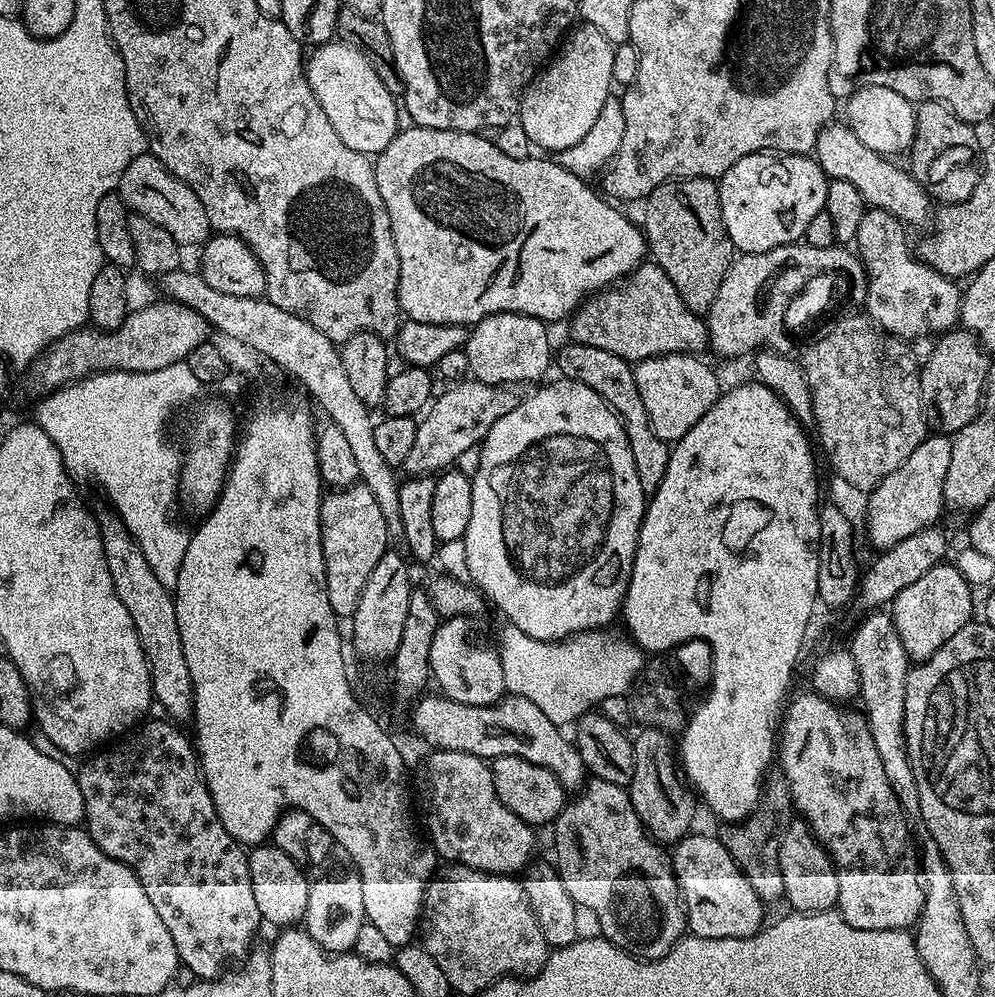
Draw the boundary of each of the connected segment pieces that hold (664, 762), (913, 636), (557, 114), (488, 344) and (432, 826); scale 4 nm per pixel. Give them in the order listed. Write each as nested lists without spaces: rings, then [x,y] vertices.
[[[641,727],[639,731],[632,740],[634,778],[626,789],[633,802],[633,809],[644,823],[649,836],[661,845],[672,846],[689,835],[691,828],[688,827],[692,824],[697,801],[689,785],[682,779],[673,737],[659,728]]]
[[[941,562],[895,596],[890,605],[890,615],[909,661],[929,660],[942,646],[946,646],[946,642],[950,642],[950,638],[954,638],[954,634],[958,634],[958,630],[973,623],[972,592],[973,585],[962,578],[955,563]]]
[[[581,23],[567,33],[566,39],[559,45],[558,51],[547,61],[546,67],[532,81],[524,99],[520,101],[518,123],[522,130],[531,138],[537,149],[545,148],[545,153],[564,152],[567,148],[580,142],[590,126],[597,121],[603,104],[614,92],[612,71],[614,70],[614,45],[608,41],[606,34],[594,30],[594,26]]]
[[[517,312],[490,314],[471,325],[463,346],[471,379],[505,386],[528,384],[531,380],[543,381],[548,364],[550,368],[554,360],[554,347],[548,341],[548,328],[545,321]]]
[[[432,750],[427,754],[429,756],[421,762],[420,769],[416,772],[416,796],[420,799],[421,810],[424,811],[424,824],[428,827],[429,836],[427,839],[437,857],[444,859],[445,856],[445,861],[464,864],[479,872],[516,874],[519,868],[527,869],[528,859],[536,848],[533,825],[502,806],[494,790],[491,767],[480,757],[465,752]]]

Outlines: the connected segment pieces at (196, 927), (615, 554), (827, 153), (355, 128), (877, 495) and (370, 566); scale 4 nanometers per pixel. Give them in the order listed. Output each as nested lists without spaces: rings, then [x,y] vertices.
[[[164,718],[152,719],[145,719],[115,742],[93,751],[78,768],[84,799],[83,823],[92,841],[107,856],[134,870],[142,890],[146,890],[146,898],[154,902],[158,918],[162,918],[166,930],[170,930],[170,938],[174,938],[181,965],[189,968],[193,977],[215,980],[233,962],[243,961],[254,947],[252,939],[256,931],[262,928],[250,886],[248,852],[222,826],[214,810],[214,802],[200,775],[193,741],[189,737],[187,740],[175,723]]]
[[[556,378],[556,381],[554,381],[554,382],[553,382],[553,384],[548,384],[548,385],[547,385],[547,384],[548,384],[548,383],[545,383],[545,384],[544,384],[544,385],[543,385],[543,386],[540,386],[540,387],[544,387],[544,386],[545,386],[545,388],[540,388],[540,389],[538,389],[538,390],[537,390],[537,392],[532,392],[532,393],[530,393],[530,394],[529,394],[529,396],[528,396],[528,397],[527,397],[527,396],[526,396],[526,395],[525,395],[525,396],[524,396],[524,397],[523,397],[523,399],[521,399],[521,401],[520,401],[520,404],[519,404],[519,405],[518,405],[518,406],[514,406],[514,410],[510,410],[510,414],[505,414],[505,415],[504,415],[504,417],[502,417],[502,418],[498,418],[498,422],[494,422],[494,426],[490,426],[490,430],[489,430],[489,431],[488,431],[488,433],[487,433],[487,434],[486,434],[486,438],[485,438],[485,439],[484,439],[484,441],[482,441],[482,443],[481,443],[481,444],[480,444],[480,445],[479,445],[479,450],[480,450],[480,465],[479,465],[479,466],[478,466],[478,470],[477,470],[477,472],[476,472],[476,473],[474,473],[474,474],[472,474],[472,475],[471,475],[471,477],[472,477],[472,501],[471,501],[471,502],[470,502],[470,526],[466,526],[466,534],[465,534],[465,535],[464,535],[464,539],[463,539],[463,541],[462,541],[462,543],[464,543],[464,545],[465,545],[465,546],[466,546],[466,566],[467,566],[467,567],[468,567],[468,580],[469,580],[469,581],[471,581],[471,583],[472,583],[472,584],[473,584],[473,585],[475,585],[475,587],[476,587],[476,588],[477,588],[477,589],[479,589],[479,591],[480,591],[480,592],[481,592],[481,593],[482,593],[482,596],[483,596],[483,599],[484,599],[484,600],[485,600],[485,601],[487,601],[487,603],[488,603],[488,604],[489,604],[489,605],[491,605],[491,607],[492,607],[492,604],[493,604],[493,606],[494,606],[494,607],[496,607],[496,608],[497,608],[497,610],[498,610],[498,611],[500,611],[500,612],[501,612],[501,614],[502,614],[502,615],[504,615],[504,616],[505,616],[505,617],[504,617],[504,618],[503,618],[503,619],[504,619],[504,620],[505,620],[505,621],[507,621],[507,623],[510,623],[510,624],[513,624],[513,625],[514,625],[514,626],[518,626],[518,630],[522,630],[522,634],[526,634],[526,635],[527,635],[527,636],[529,636],[529,637],[530,637],[530,638],[538,638],[538,639],[539,639],[539,640],[567,640],[567,639],[568,639],[568,637],[569,637],[569,636],[575,636],[575,635],[577,635],[577,634],[583,634],[583,633],[586,633],[586,632],[591,632],[591,631],[593,631],[593,630],[604,630],[604,629],[600,629],[600,628],[604,628],[604,627],[606,627],[606,626],[607,626],[607,624],[608,624],[608,623],[610,623],[610,622],[611,622],[611,620],[612,620],[612,619],[614,619],[614,618],[615,618],[615,616],[616,616],[616,619],[617,619],[617,617],[619,617],[619,616],[620,616],[620,615],[621,615],[621,612],[622,612],[622,609],[623,609],[623,607],[624,607],[624,596],[625,596],[625,594],[626,594],[626,593],[627,593],[627,592],[628,592],[628,583],[629,583],[629,582],[630,582],[630,574],[631,574],[631,573],[632,573],[632,567],[633,567],[633,566],[634,566],[634,558],[635,558],[635,557],[636,557],[636,547],[637,547],[637,546],[638,546],[638,534],[639,534],[639,533],[640,533],[640,524],[641,524],[641,523],[642,523],[642,522],[643,522],[643,520],[644,520],[644,509],[645,509],[645,507],[646,507],[646,494],[645,494],[645,492],[644,492],[644,491],[643,491],[643,490],[642,490],[642,482],[638,482],[638,470],[634,470],[634,454],[630,454],[630,442],[629,442],[629,441],[628,441],[628,439],[627,439],[627,438],[626,438],[626,430],[625,430],[625,429],[624,429],[624,427],[623,427],[623,426],[622,426],[622,422],[621,422],[621,421],[620,421],[620,419],[618,419],[618,417],[616,417],[616,411],[614,411],[614,410],[613,410],[613,408],[612,408],[612,407],[610,407],[610,405],[608,405],[608,404],[607,404],[607,403],[606,403],[606,402],[605,402],[605,401],[604,401],[604,399],[603,399],[603,398],[601,398],[601,397],[600,397],[600,396],[599,396],[599,395],[598,395],[598,394],[594,394],[594,390],[590,390],[590,386],[586,386],[586,385],[585,385],[585,384],[583,384],[583,383],[582,383],[582,382],[578,382],[578,381],[577,381],[577,380],[565,380],[565,379],[563,379],[563,378]]]
[[[833,122],[821,130],[814,149],[814,159],[820,163],[829,180],[850,182],[857,187],[865,205],[886,210],[905,226],[929,227],[934,216],[934,201],[928,191],[912,177],[907,167],[899,168],[889,157],[880,156],[870,150],[870,146],[865,146],[847,123]]]
[[[329,42],[313,47],[311,52],[306,60],[310,90],[314,90],[318,106],[322,106],[326,118],[330,118],[334,134],[338,134],[350,150],[365,154],[386,150],[398,131],[398,114],[395,113],[397,97],[382,86],[382,78],[374,74],[374,66],[370,66],[370,62],[366,62],[366,58],[362,58],[362,54],[349,44]]]
[[[929,434],[924,441],[894,470],[894,474],[886,474],[886,478],[874,489],[874,494],[868,500],[868,536],[876,550],[883,550],[902,542],[902,538],[910,538],[910,534],[918,534],[918,530],[931,528],[937,523],[940,511],[945,511],[944,487],[946,486],[946,472],[950,470],[951,439],[944,434]]]
[[[361,482],[329,491],[321,499],[320,529],[330,606],[338,618],[351,618],[358,606],[362,586],[366,586],[366,578],[370,578],[370,570],[374,570],[374,566],[378,566],[378,558],[389,551],[390,529],[382,518],[376,499]]]

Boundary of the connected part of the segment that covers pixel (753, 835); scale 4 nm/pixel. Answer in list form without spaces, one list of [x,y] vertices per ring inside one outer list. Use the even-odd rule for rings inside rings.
[[[776,766],[764,777],[764,786],[760,793],[759,805],[745,820],[733,823],[722,833],[726,850],[734,858],[736,865],[746,874],[750,886],[754,886],[754,894],[765,902],[780,900],[784,895],[782,874],[780,873],[780,843],[788,825],[794,819],[790,782],[786,778],[784,769]]]

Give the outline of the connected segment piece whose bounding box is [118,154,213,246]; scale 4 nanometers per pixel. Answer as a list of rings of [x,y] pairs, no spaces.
[[[150,154],[134,158],[134,162],[122,170],[118,191],[131,215],[150,218],[150,222],[162,226],[162,230],[167,230],[170,238],[182,246],[203,245],[213,231],[212,223],[206,218],[206,210],[202,210],[202,202],[198,202],[198,194],[194,194],[186,182],[170,174],[170,170]]]

